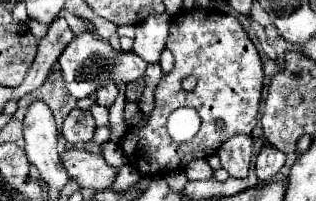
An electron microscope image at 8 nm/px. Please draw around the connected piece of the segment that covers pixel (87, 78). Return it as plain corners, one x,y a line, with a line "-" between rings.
90,33
74,37
72,43
60,55
58,63
60,63
60,69
64,73
66,87
68,87
70,95
76,97
76,99
90,97
108,79
116,79
116,85
120,87
120,91
124,91
124,87
128,83
144,77
144,71
146,71
146,65
148,65
144,59
138,59
138,55
130,55
128,51
114,53
114,49
110,47
108,41
96,39

